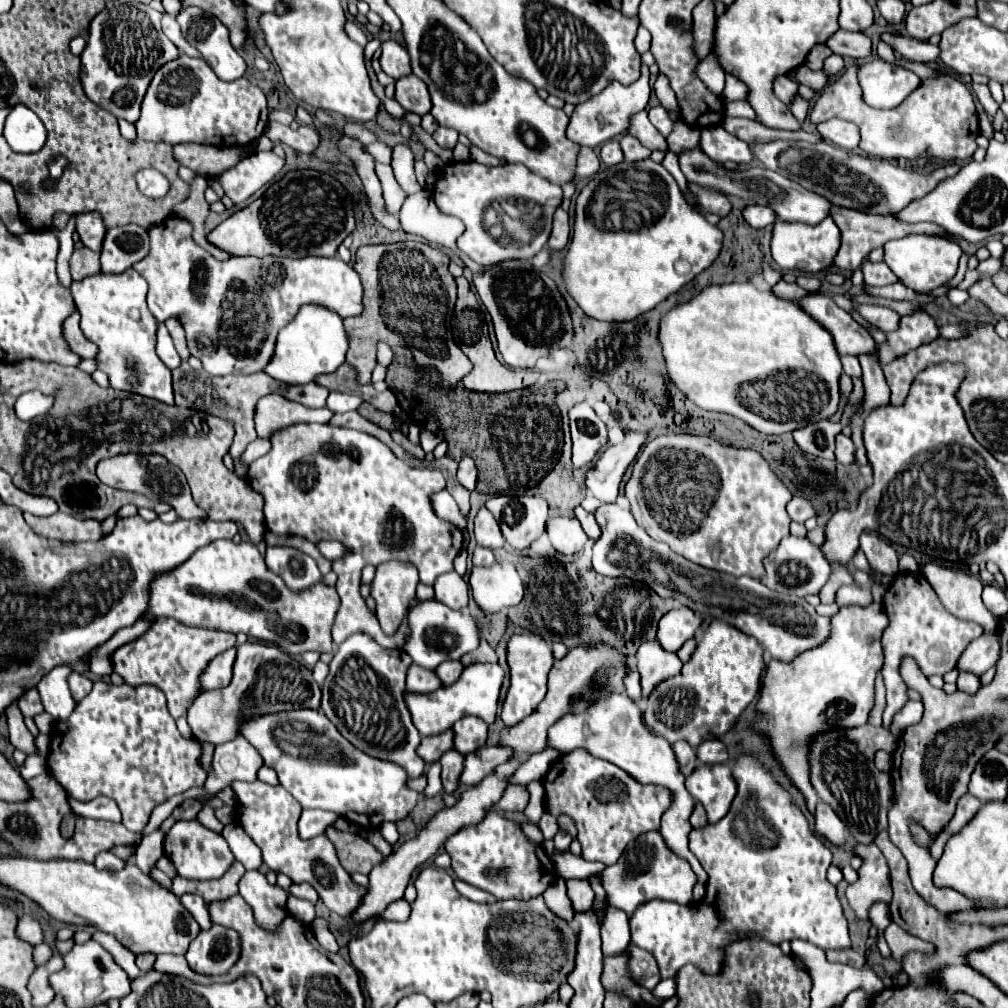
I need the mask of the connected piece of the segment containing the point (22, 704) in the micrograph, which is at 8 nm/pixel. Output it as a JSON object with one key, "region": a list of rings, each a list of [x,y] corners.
{"region":[[[36,688],[28,690],[28,692],[22,696],[22,700],[18,700],[18,708],[20,708],[20,712],[22,712],[24,716],[30,716],[30,718],[34,718],[36,714],[43,712],[44,707],[42,700],[40,700],[38,690],[36,690]]]}

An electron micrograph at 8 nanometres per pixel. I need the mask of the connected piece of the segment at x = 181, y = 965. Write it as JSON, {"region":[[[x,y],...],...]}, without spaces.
{"region":[[[160,954],[156,964],[154,964],[154,970],[158,972],[164,972],[164,974],[176,974],[176,976],[184,976],[184,978],[190,978],[194,982],[200,982],[200,984],[210,984],[210,978],[204,976],[204,974],[198,974],[198,972],[192,972],[192,968],[188,968],[188,962],[184,956],[176,956],[176,954]]]}

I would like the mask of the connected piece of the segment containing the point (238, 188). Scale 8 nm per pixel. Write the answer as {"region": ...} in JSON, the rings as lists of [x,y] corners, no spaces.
{"region":[[[252,152],[234,168],[217,176],[224,193],[234,204],[248,200],[260,186],[272,180],[284,166],[285,160],[274,152]]]}

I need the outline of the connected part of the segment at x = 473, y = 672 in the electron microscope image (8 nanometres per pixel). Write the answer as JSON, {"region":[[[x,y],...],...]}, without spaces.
{"region":[[[470,664],[464,666],[462,676],[450,686],[442,686],[430,694],[406,694],[406,704],[418,732],[422,736],[436,736],[452,728],[452,724],[464,716],[480,716],[486,724],[492,724],[496,720],[502,684],[504,670],[500,664]]]}

